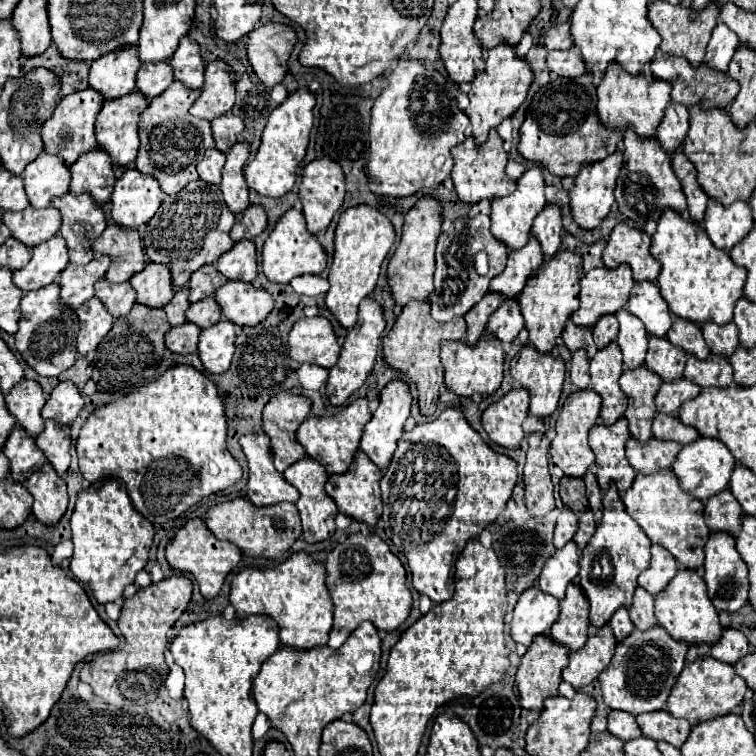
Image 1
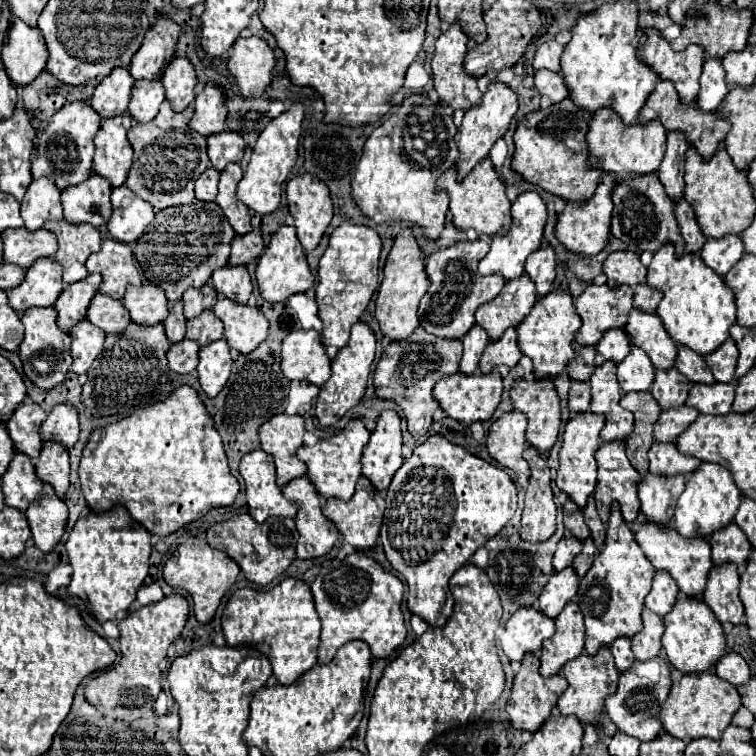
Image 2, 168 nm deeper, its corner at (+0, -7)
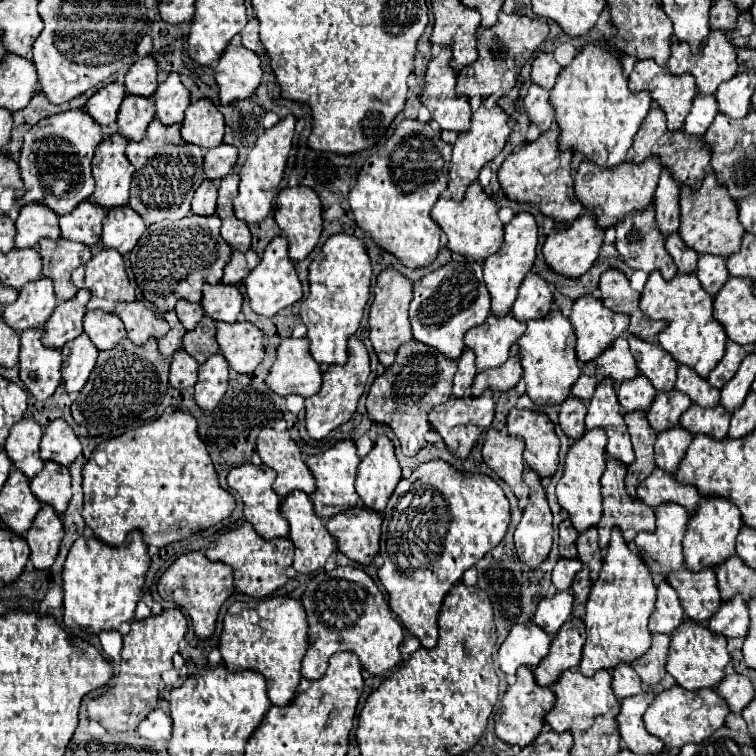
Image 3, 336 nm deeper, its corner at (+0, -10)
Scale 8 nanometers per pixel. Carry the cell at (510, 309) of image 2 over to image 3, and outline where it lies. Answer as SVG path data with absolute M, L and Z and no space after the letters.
M511 314L503 316L503 320L495 320L489 316L481 326L471 328L465 334L465 346L475 352L477 372L487 368L499 368L507 362L511 346L525 332L525 324L511 320Z

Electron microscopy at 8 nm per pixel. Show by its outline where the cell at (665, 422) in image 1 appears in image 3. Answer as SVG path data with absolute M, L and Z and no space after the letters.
M655 468L653 474L647 476L647 480L643 480L643 484L637 488L637 498L651 508L659 508L661 504L679 504L689 516L697 512L701 500L695 488L683 488L681 484L675 484L675 476L659 472L659 468Z

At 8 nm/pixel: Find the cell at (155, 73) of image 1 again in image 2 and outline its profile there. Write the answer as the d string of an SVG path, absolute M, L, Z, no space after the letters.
M139 79L133 85L133 93L131 93L131 103L129 103L129 115L139 121L151 121L157 111L159 105L165 101L165 87L161 81L147 81L147 79Z

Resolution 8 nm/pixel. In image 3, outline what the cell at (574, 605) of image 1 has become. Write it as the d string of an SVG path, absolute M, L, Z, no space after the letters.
M571 616L557 636L551 640L549 654L533 670L535 682L541 686L551 686L559 680L561 672L577 666L581 662L581 650L585 644L585 624L581 618Z

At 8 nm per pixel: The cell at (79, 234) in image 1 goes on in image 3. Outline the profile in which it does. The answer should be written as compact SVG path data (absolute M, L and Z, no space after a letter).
M39 240L39 256L43 262L43 276L53 280L55 296L71 300L77 294L77 288L71 284L71 272L81 264L91 260L91 248L85 248L79 242L59 240Z

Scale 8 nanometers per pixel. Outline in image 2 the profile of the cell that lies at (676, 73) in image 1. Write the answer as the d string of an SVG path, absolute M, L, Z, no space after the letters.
M659 81L655 91L649 95L647 103L643 105L643 109L639 113L639 121L647 123L651 119L661 119L661 123L667 131L681 129L687 135L687 141L691 145L695 145L695 149L703 157L711 157L719 149L719 143L725 139L727 131L731 129L731 121L725 115L719 115L717 111L703 111L703 109L699 109L697 101L683 103L677 89L673 87L673 81Z

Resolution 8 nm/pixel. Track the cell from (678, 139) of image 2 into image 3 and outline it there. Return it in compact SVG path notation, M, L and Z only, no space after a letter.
M661 176L659 186L655 190L655 224L663 232L663 236L669 236L677 232L679 228L679 188L671 184L671 176Z

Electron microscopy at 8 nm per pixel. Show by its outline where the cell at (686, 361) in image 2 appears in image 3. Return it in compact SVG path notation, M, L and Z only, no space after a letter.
M679 366L675 390L687 394L693 404L699 404L701 408L715 408L719 404L719 390L711 388L707 380L697 376L697 372L687 366Z

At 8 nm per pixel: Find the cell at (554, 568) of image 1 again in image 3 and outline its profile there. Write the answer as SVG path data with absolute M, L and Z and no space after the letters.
M557 592L553 598L545 598L539 602L533 622L539 628L543 628L549 636L555 636L557 630L571 616L571 606L573 606L571 592Z

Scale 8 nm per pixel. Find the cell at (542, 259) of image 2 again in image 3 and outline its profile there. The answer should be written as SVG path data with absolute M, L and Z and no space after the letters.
M529 272L527 280L523 280L519 288L519 296L511 306L511 312L513 318L519 322L537 320L545 318L551 312L551 302L553 292L549 290L547 282L543 282L543 278L537 272Z

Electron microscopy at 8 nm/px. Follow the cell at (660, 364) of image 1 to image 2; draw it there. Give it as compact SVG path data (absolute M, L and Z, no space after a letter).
M675 367L663 371L655 369L655 379L651 385L651 393L657 399L661 409L671 409L673 405L683 405L689 393L689 381Z

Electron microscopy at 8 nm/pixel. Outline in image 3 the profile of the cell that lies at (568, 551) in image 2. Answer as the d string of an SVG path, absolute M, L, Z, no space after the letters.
M559 558L559 562L555 564L553 572L551 572L551 582L553 586L563 592L563 590L571 590L571 584L573 584L573 578L577 576L579 568L583 568L581 560L567 560L567 558Z

